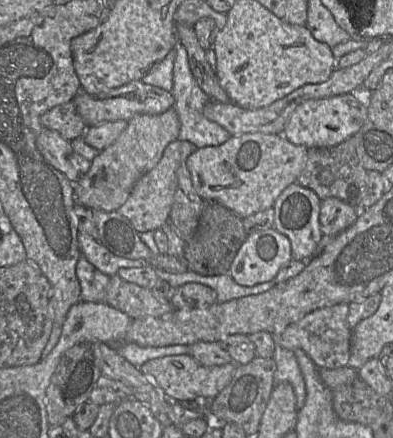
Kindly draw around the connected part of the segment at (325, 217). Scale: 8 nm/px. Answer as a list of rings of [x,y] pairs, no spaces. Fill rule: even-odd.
[[[335,197],[321,200],[319,223],[322,236],[335,236],[350,227],[356,221],[359,211],[358,207]]]

